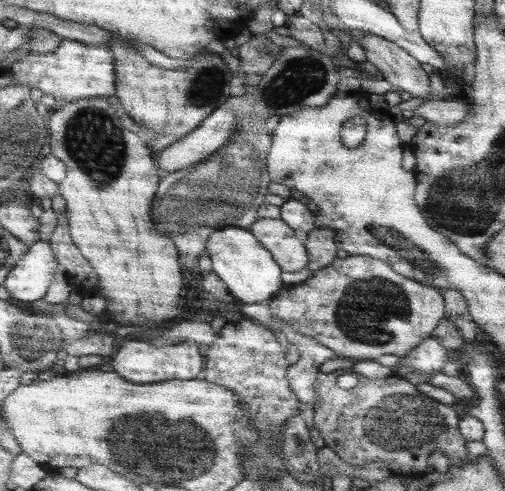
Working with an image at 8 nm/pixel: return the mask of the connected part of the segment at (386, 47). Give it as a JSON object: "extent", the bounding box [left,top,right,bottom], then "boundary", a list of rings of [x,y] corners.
{"extent":[361,33,433,99],"boundary":[[[371,33],[361,39],[361,45],[367,61],[371,61],[383,73],[383,79],[389,81],[391,91],[405,91],[419,99],[431,97],[433,89],[429,73],[423,69],[419,59],[407,53],[407,49]]]}

